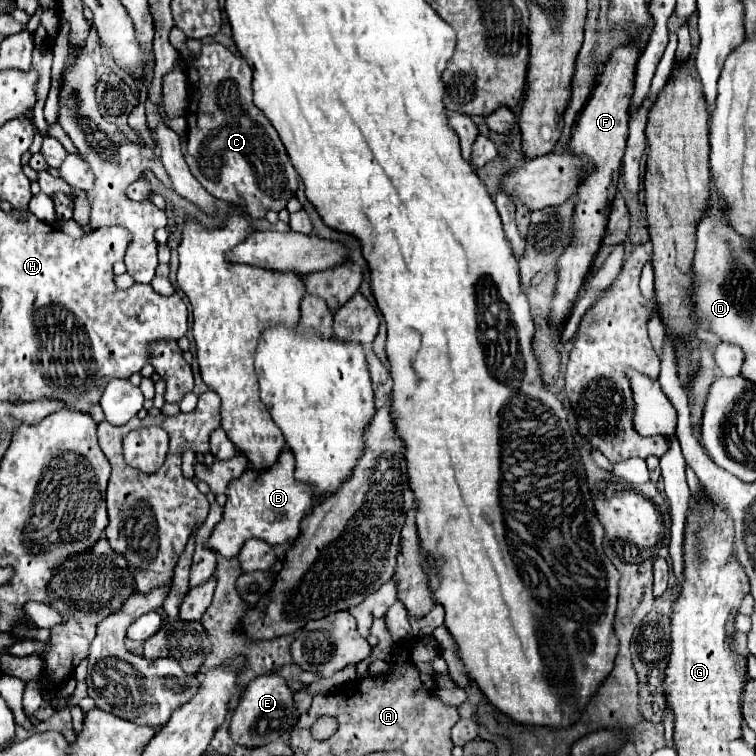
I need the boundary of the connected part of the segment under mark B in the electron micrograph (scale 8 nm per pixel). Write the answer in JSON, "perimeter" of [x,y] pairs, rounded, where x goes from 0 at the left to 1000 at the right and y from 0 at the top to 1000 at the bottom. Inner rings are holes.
{"perimeter":[[[384,595],[373,598],[368,611],[352,622],[328,619],[315,635],[307,635],[299,646],[299,667],[294,688],[283,696],[278,712],[272,714],[272,725],[296,735],[315,735],[320,720],[331,712],[341,712],[354,717],[357,722],[368,722],[376,717],[386,717],[394,712],[397,688],[413,675],[415,656],[410,643],[389,635],[389,601]]]}

